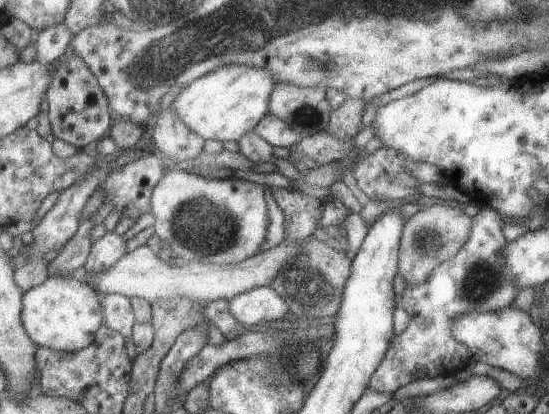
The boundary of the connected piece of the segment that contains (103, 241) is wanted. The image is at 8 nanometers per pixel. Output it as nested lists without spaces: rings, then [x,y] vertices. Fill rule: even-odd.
[[[116,231],[110,232],[95,241],[91,257],[87,261],[87,269],[91,273],[103,273],[103,271],[117,265],[129,253],[129,243],[127,241]]]

